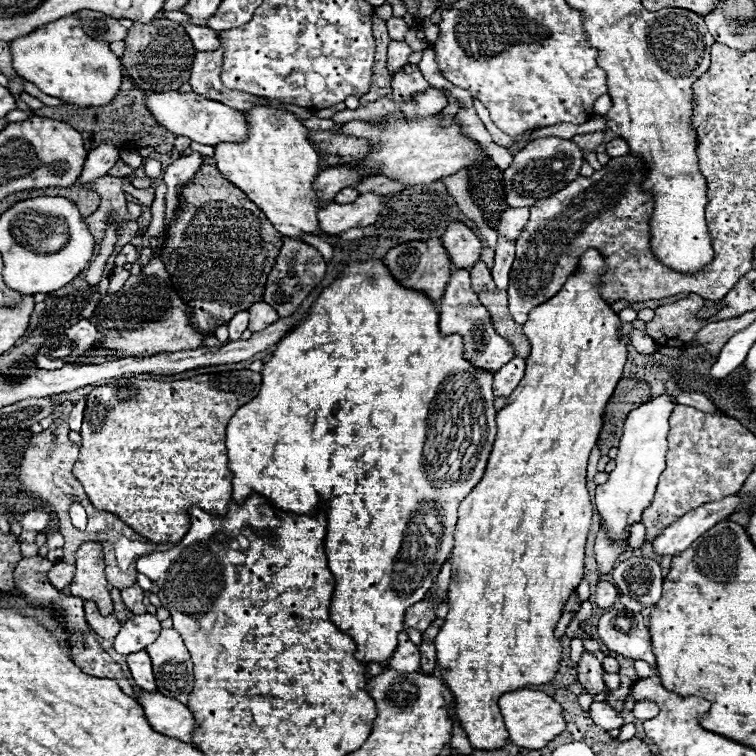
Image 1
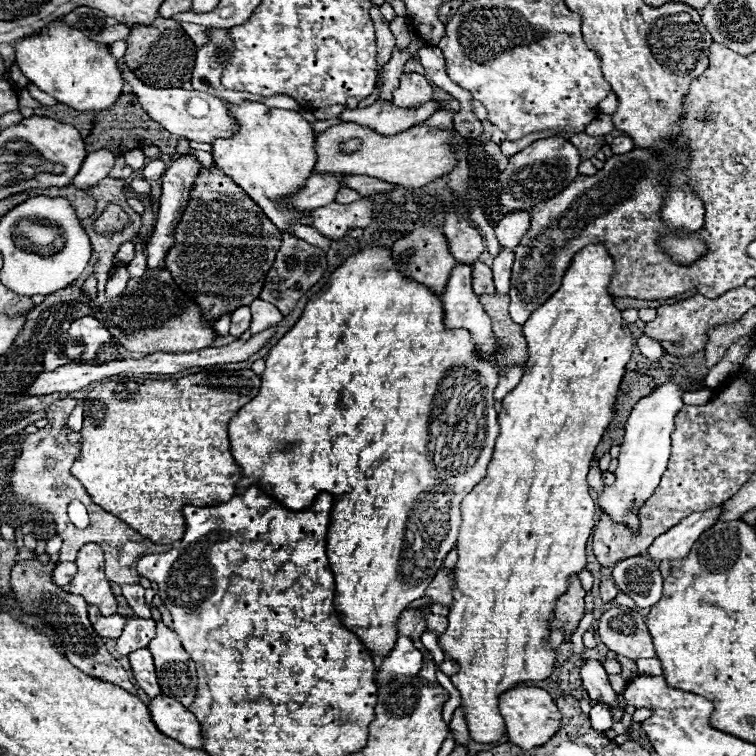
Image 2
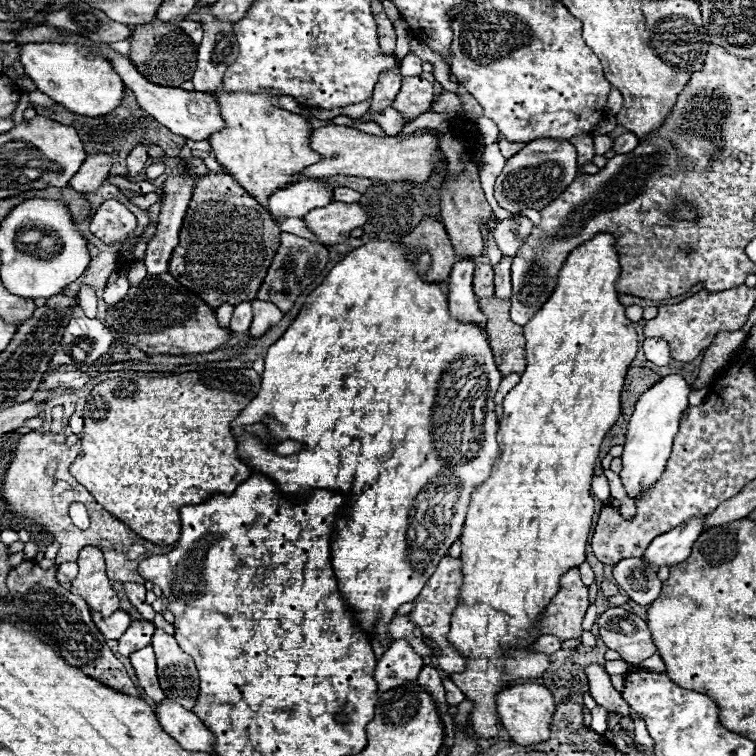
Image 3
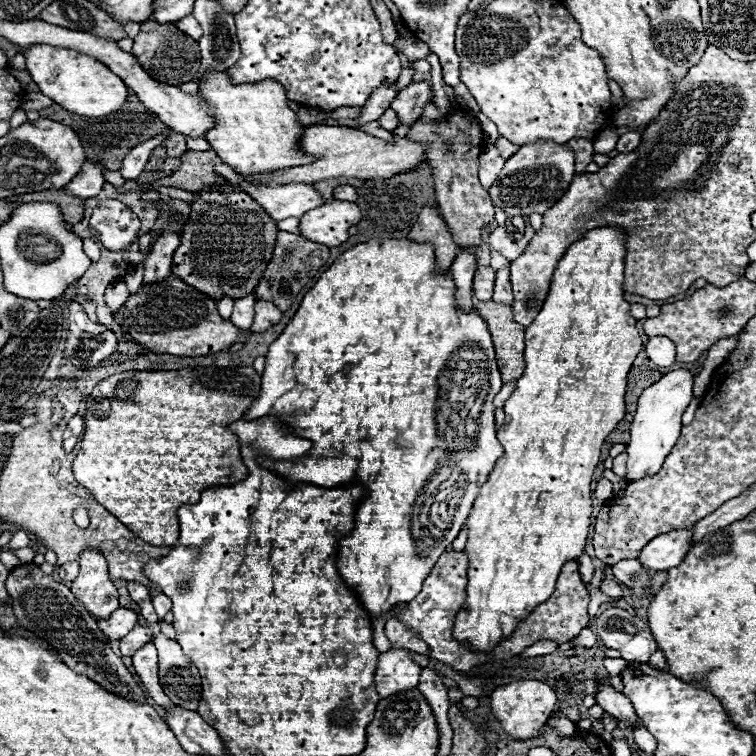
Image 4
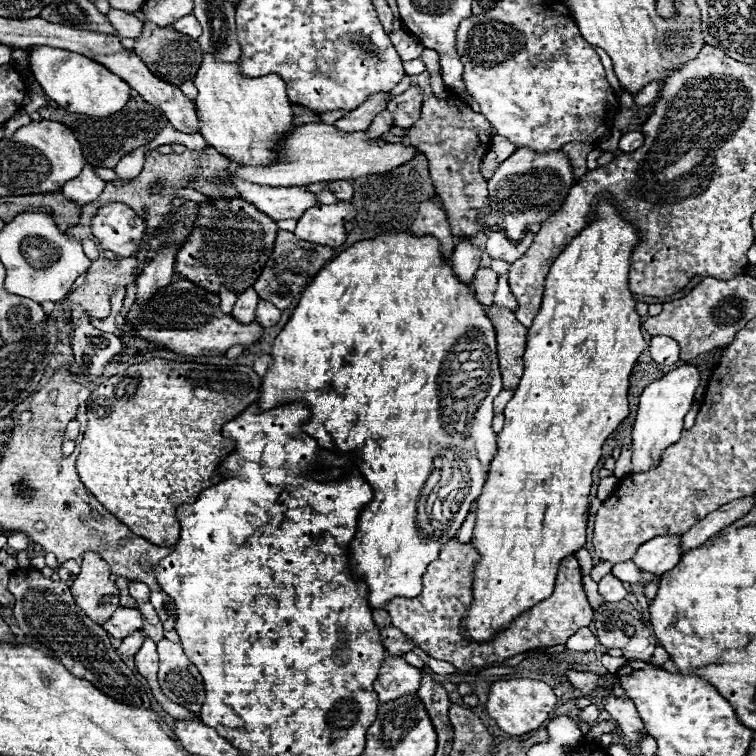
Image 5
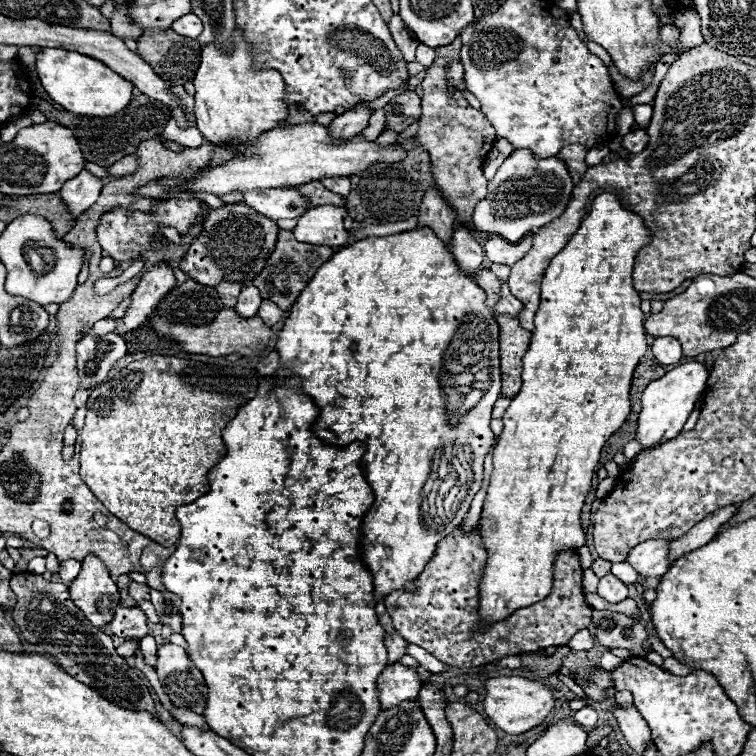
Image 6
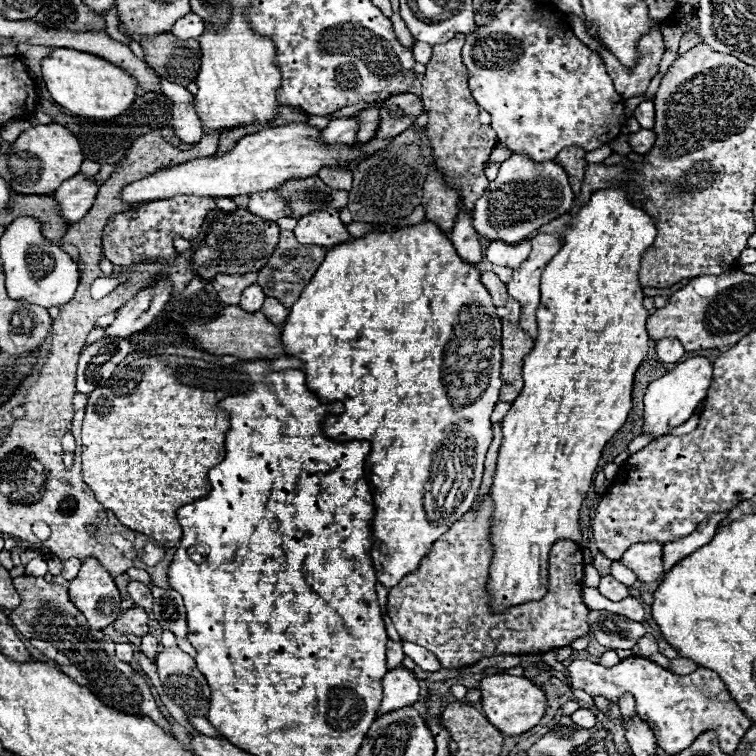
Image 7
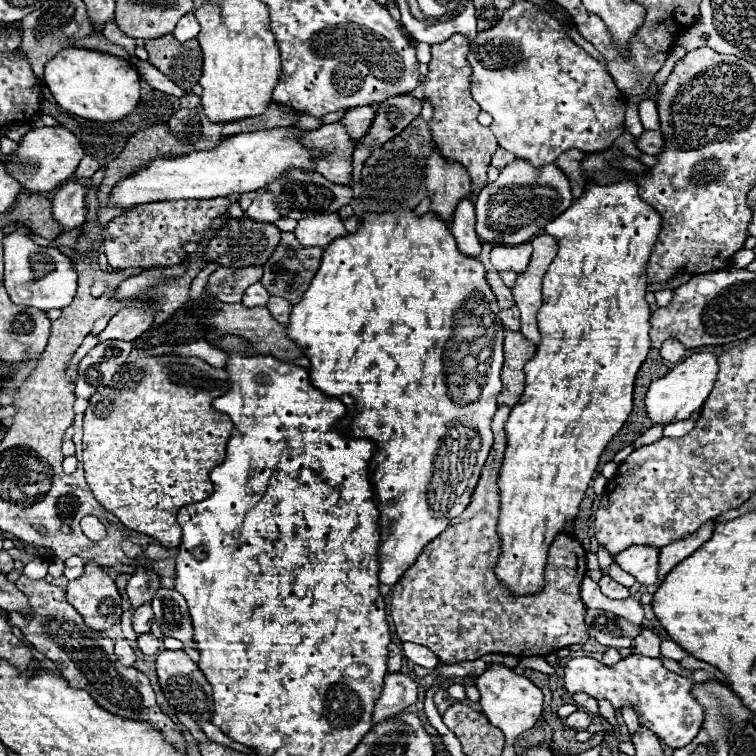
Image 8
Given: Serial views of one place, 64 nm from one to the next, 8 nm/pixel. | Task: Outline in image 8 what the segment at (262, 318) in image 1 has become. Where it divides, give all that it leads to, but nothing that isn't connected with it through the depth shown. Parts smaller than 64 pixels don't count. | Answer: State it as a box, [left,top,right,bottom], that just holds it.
[268,296,292,324]

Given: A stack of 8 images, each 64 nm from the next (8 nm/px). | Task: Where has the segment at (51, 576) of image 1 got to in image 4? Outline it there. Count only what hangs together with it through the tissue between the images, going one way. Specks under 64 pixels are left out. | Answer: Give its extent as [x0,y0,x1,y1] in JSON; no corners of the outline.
[60,562,78,582]

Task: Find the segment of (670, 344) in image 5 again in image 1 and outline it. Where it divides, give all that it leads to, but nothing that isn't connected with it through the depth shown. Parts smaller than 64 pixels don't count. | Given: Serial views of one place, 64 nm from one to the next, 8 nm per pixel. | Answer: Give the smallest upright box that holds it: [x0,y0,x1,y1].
[630,330,658,356]

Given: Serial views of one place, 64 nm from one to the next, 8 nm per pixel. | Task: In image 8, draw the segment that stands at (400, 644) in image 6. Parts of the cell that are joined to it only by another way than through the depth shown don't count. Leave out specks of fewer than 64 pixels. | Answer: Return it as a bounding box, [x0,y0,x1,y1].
[388,644,402,672]

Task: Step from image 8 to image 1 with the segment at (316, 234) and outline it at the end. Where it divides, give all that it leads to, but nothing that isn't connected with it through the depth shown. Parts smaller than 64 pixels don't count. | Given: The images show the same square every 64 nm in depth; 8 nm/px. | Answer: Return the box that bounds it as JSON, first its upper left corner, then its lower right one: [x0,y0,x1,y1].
[318,194,382,236]

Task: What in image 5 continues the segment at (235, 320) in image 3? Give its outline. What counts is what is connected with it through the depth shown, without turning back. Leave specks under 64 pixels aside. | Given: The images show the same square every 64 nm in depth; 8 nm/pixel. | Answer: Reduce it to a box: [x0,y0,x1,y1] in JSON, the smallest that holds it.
[232,288,260,322]

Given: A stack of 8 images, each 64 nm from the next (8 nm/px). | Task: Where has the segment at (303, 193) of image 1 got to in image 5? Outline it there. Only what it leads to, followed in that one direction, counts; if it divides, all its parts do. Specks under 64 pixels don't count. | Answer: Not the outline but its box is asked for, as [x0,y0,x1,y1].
[194,52,294,166]

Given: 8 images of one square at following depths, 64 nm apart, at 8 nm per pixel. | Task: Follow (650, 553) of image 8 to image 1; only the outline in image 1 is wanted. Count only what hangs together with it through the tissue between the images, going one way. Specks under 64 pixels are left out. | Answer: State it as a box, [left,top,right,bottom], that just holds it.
[652,496,746,556]

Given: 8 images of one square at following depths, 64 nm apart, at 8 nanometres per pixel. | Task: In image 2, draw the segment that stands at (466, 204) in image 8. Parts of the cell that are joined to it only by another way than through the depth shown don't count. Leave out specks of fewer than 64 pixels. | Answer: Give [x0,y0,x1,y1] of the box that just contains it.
[442,264,498,358]

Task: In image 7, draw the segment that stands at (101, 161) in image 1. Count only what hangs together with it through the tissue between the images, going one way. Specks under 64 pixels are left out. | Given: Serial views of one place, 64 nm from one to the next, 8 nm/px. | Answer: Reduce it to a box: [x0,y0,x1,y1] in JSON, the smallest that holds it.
[54,174,98,224]

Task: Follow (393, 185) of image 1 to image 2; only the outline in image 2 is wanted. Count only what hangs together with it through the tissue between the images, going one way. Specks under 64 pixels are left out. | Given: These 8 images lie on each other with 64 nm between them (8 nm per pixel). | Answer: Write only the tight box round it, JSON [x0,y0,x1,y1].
[342,176,392,196]

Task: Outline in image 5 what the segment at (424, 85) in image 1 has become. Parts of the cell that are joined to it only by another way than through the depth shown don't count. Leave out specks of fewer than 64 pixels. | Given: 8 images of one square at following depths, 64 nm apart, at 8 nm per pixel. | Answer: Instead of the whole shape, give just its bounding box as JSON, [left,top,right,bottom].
[386,88,422,130]

